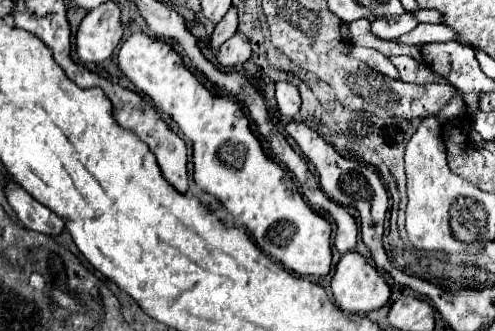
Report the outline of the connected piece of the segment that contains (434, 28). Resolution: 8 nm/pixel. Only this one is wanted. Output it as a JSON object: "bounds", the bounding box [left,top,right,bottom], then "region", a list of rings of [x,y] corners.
{"bounds":[396,23,460,45],"region":[[[418,23],[416,29],[412,29],[410,33],[404,33],[396,41],[402,45],[422,45],[422,43],[434,43],[434,41],[452,41],[452,39],[460,41],[458,35],[452,29],[448,29],[446,25]]]}

